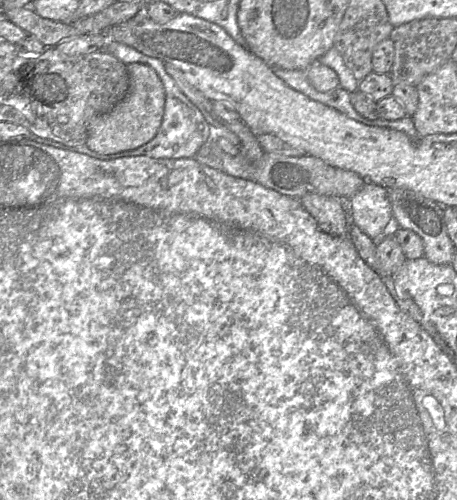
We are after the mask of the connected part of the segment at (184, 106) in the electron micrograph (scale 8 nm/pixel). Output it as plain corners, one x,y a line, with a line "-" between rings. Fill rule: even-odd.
111,42
105,50
114,55
125,65
131,63
146,64
158,74
165,89
165,108
161,125
153,139
134,150
127,150
114,154
100,154
90,150
85,144
73,146
72,149
63,150
82,153
99,160
110,160
119,157
139,155
169,159
194,157
200,147
211,137
214,130
205,120
200,110
182,93
175,80
167,73
165,63
160,59
147,56
128,45
119,42

